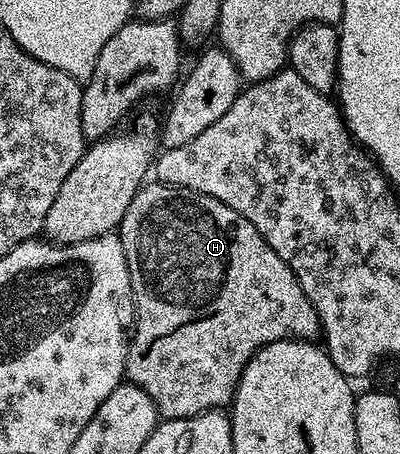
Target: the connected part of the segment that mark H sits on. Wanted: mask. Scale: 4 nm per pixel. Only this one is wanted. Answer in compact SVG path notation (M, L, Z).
M158 180L148 181L139 187L133 196L129 208L125 212L122 224L117 231L121 244L125 248L125 260L129 264L129 276L131 277L131 290L135 293L135 328L131 336L131 345L127 347L127 368L125 371L126 381L149 392L153 404L159 409L160 415L164 419L168 418L188 418L197 416L206 410L223 410L230 407L235 400L237 384L241 380L241 372L245 368L247 361L252 358L262 346L268 346L271 342L285 340L286 338L297 338L300 340L315 340L320 337L319 317L309 304L301 284L297 280L295 273L269 248L269 244L229 204L221 200L213 200L213 196L205 196L196 190L189 188L177 188Z

